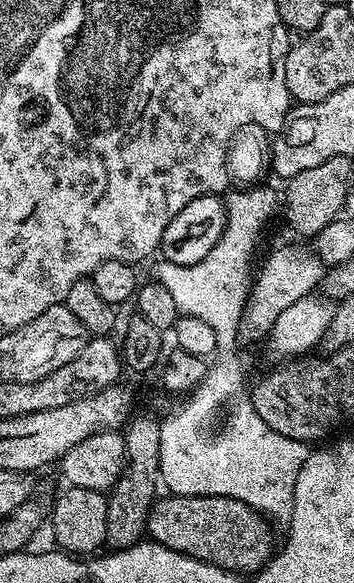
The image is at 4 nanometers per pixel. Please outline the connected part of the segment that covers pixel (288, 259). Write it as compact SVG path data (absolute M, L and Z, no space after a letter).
M290 244L287 248L278 248L266 260L266 265L262 270L257 272L253 279L252 287L249 289L249 295L246 297L246 310L242 314L242 321L238 326L238 335L243 341L258 340L269 337L272 326L276 322L276 318L280 318L280 314L284 310L288 310L288 306L292 306L292 302L300 302L300 298L311 295L315 291L314 288L323 281L328 268L323 264L322 259L316 254L309 254L305 256L304 253L298 252L298 248L294 244Z

